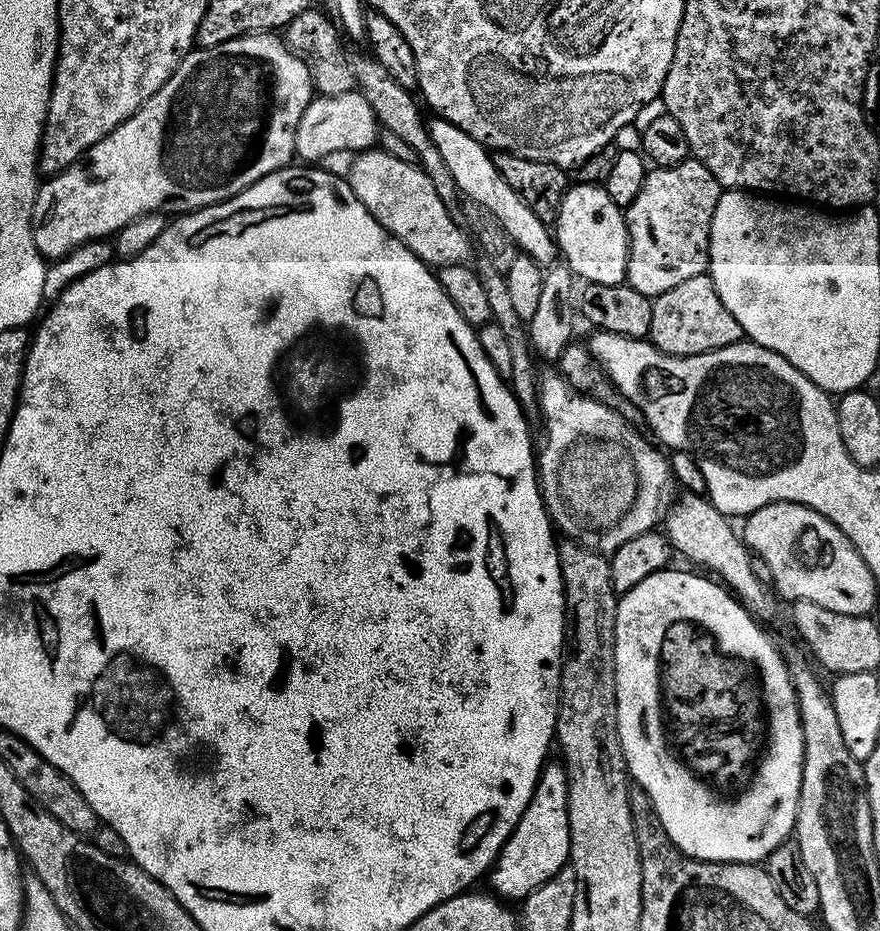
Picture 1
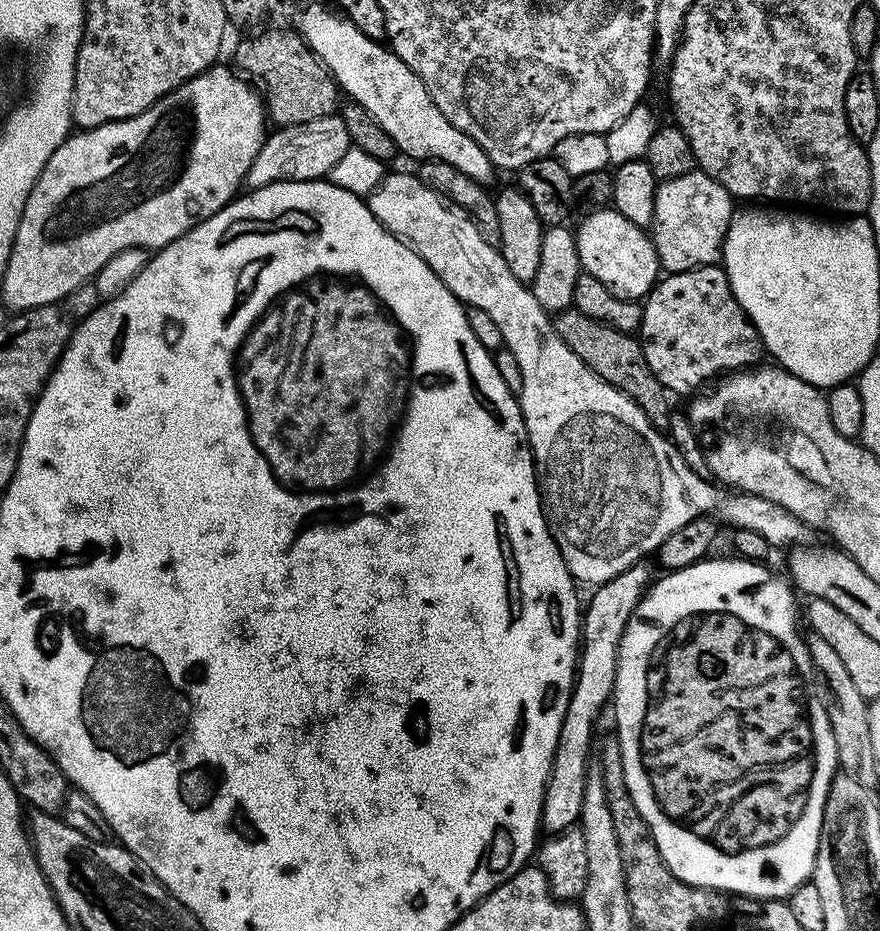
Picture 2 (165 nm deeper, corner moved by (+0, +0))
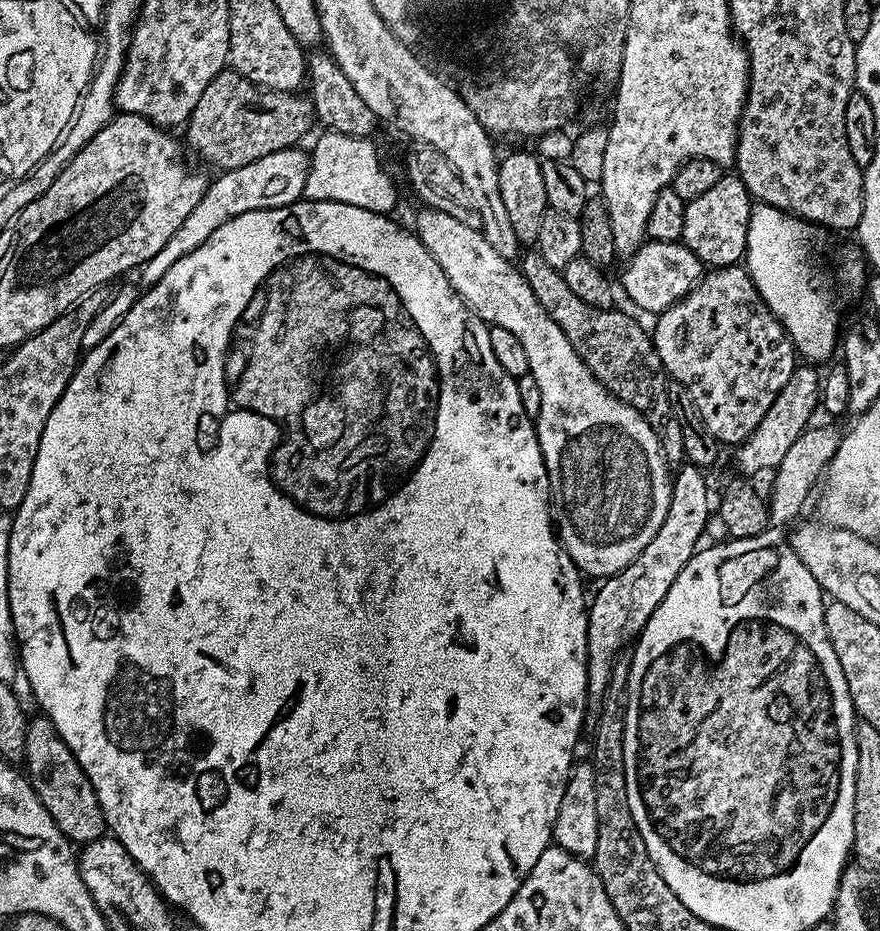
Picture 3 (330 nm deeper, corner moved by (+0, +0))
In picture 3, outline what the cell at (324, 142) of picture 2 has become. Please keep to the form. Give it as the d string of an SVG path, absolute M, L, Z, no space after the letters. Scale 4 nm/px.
M300 146L283 148L274 154L266 154L266 158L258 158L258 162L221 171L220 177L209 183L198 206L194 206L194 210L186 214L182 226L178 226L178 230L170 234L166 246L162 246L162 250L158 250L158 254L154 254L154 258L150 258L139 269L139 283L144 286L156 284L158 278L162 278L162 274L166 274L166 270L170 270L174 262L178 262L178 258L190 254L190 250L198 250L198 246L202 246L202 242L206 242L206 238L210 238L210 234L214 234L218 226L230 222L230 218L238 218L238 214L246 214L250 210L270 210L286 206L301 199L310 159L309 153L302 149Z

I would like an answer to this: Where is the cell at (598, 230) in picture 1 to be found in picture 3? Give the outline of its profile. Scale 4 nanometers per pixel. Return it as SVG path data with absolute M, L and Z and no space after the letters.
M648 240L631 253L624 268L624 292L644 312L659 314L676 304L700 281L702 265L699 258L683 243L667 244Z

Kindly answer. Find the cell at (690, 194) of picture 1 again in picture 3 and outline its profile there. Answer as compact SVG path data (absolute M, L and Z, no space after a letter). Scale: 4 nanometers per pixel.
M721 175L720 181L706 190L706 194L685 203L680 240L709 269L740 264L748 251L748 223L753 207L754 201L740 177Z

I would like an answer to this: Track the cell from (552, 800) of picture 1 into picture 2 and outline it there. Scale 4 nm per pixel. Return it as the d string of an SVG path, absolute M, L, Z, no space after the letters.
M641 562L622 570L614 578L610 578L604 584L595 589L596 592L589 600L586 600L586 607L582 612L582 647L578 652L578 667L576 678L572 686L572 697L566 706L566 718L562 718L562 730L558 734L558 746L552 759L552 769L548 775L548 785L544 791L544 805L540 811L542 828L545 833L555 834L573 827L580 819L582 810L582 793L586 791L586 774L590 767L590 761L594 756L594 744L592 739L596 736L596 723L600 720L600 711L604 708L604 703L613 699L616 690L616 671L620 661L620 643L622 634L638 606L638 602L643 598L653 583L652 568L648 562Z

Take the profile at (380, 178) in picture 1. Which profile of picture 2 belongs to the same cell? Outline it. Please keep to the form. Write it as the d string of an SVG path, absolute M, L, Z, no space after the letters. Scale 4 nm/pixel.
M389 171L378 187L373 192L368 193L366 203L369 210L374 214L374 218L378 218L378 222L386 231L394 233L396 239L403 240L416 249L417 254L428 263L430 270L434 270L434 274L438 274L438 278L460 299L461 304L468 308L486 310L486 314L490 314L490 318L494 318L498 330L502 330L502 338L506 347L510 350L510 354L514 354L514 358L518 358L518 366L522 370L522 390L518 393L520 412L524 415L524 425L528 431L528 444L532 448L532 461L536 463L536 482L540 490L540 503L544 510L544 520L548 524L550 534L554 538L554 542L558 546L573 580L581 585L602 585L610 578L622 574L622 570L641 563L645 558L648 558L651 552L653 555L659 549L660 544L666 542L666 538L670 538L670 534L674 534L674 530L682 530L682 526L686 526L686 522L694 522L699 516L711 517L716 514L712 512L720 512L720 516L718 515L719 523L721 525L729 524L729 529L745 528L746 530L754 530L754 534L762 534L762 538L766 538L766 542L770 542L773 549L776 550L784 547L784 549L787 549L789 546L799 545L803 541L800 539L803 538L804 532L806 533L806 526L798 518L794 518L794 514L782 510L782 506L778 506L778 502L770 502L766 498L758 498L747 494L737 494L735 491L725 490L723 487L717 486L712 480L698 478L698 474L694 474L694 470L690 470L690 466L686 466L686 462L682 462L682 454L678 454L678 450L673 446L667 435L659 432L649 422L646 414L642 414L640 407L625 392L620 392L614 386L610 386L610 382L598 378L598 374L594 374L590 370L590 366L586 366L586 362L582 362L582 358L578 358L578 354L574 354L574 350L570 350L570 346L566 346L566 342L562 342L562 338L558 338L555 323L550 319L549 313L544 311L543 306L538 302L538 298L534 298L531 287L518 282L518 278L514 278L514 274L510 274L506 262L500 257L499 247L490 242L482 242L482 234L478 234L472 219L453 208L433 188L423 184L419 175L412 173L411 176L408 172Z

